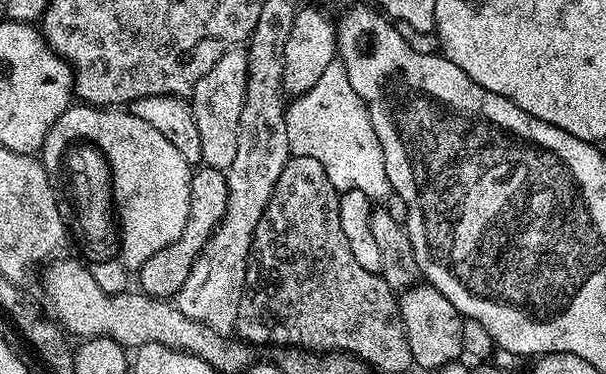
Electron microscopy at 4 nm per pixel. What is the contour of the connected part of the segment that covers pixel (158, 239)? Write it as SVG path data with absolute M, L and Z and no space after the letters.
M74 103L46 132L40 150L41 162L53 166L53 161L57 162L75 143L97 146L110 165L113 204L120 226L120 258L128 270L141 269L156 251L164 251L168 243L180 239L190 218L192 166L156 127L144 123L144 119L136 119L136 115L122 107Z

